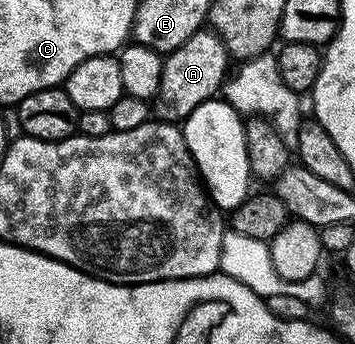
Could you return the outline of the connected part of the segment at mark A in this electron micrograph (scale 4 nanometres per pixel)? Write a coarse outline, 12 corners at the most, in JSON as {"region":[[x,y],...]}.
{"region":[[205,29],[164,60],[155,111],[183,121],[222,90],[231,64]]}

